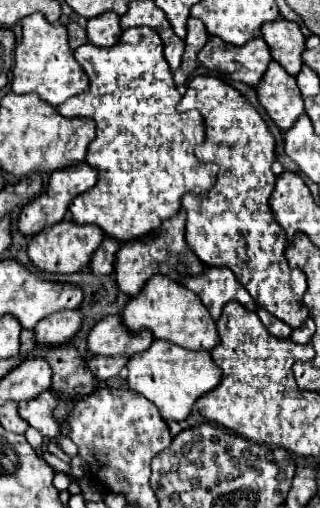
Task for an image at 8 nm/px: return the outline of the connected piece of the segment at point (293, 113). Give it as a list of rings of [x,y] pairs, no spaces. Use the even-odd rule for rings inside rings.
[[[274,60],[256,86],[256,94],[264,112],[282,132],[292,128],[292,124],[304,112],[302,94],[296,86],[296,80]]]

